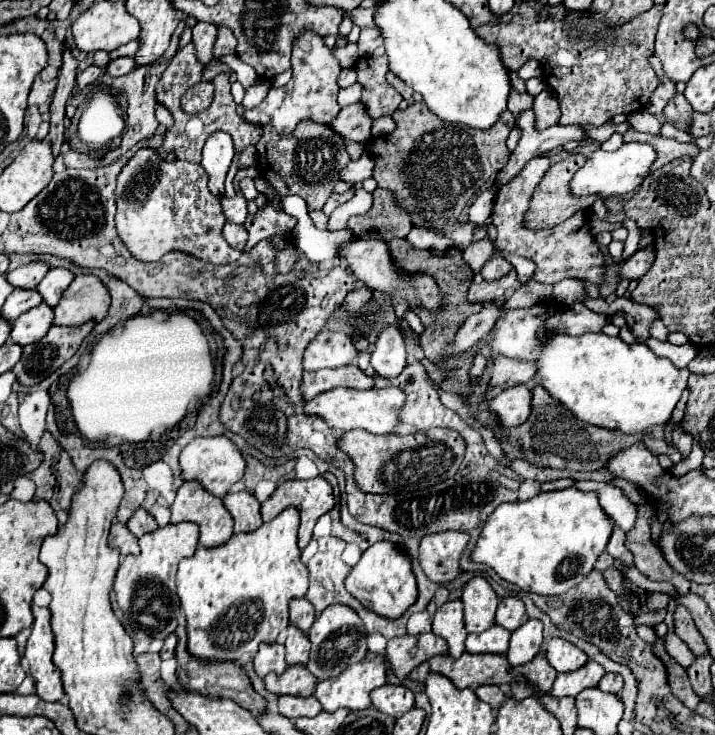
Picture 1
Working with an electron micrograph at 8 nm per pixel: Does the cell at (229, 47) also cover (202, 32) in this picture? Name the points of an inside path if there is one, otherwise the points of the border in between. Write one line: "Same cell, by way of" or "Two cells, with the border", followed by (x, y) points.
Two cells, with the border (214, 58), (213, 47), (215, 46), (215, 41), (217, 40), (218, 26)

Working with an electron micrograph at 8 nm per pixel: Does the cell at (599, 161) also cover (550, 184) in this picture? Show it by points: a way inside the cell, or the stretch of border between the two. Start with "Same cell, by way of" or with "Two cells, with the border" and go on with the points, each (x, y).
Two cells, with the border (587, 159), (571, 179), (568, 192), (573, 197), (595, 196), (596, 198)

